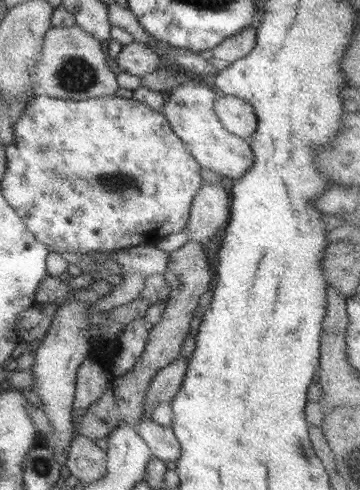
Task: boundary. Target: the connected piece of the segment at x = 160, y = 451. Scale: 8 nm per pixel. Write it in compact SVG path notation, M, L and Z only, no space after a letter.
M141 420L137 426L138 434L150 447L154 458L164 462L178 461L182 448L171 426L160 426L152 420Z

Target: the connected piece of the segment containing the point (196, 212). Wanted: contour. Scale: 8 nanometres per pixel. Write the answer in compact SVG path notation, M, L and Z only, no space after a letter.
M203 183L189 210L186 230L190 233L191 241L207 243L226 226L232 215L231 199L224 185Z

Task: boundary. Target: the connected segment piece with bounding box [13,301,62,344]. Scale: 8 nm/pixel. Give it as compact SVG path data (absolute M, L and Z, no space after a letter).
M62 302L56 304L46 304L46 306L36 306L29 308L17 318L17 324L13 328L17 332L18 342L31 343L38 339L44 339L50 322L56 314L56 309L61 307Z

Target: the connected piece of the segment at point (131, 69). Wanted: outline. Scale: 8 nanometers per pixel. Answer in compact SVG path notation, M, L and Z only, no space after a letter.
M138 42L124 45L115 60L122 71L138 77L154 72L161 63L159 56L152 49Z

